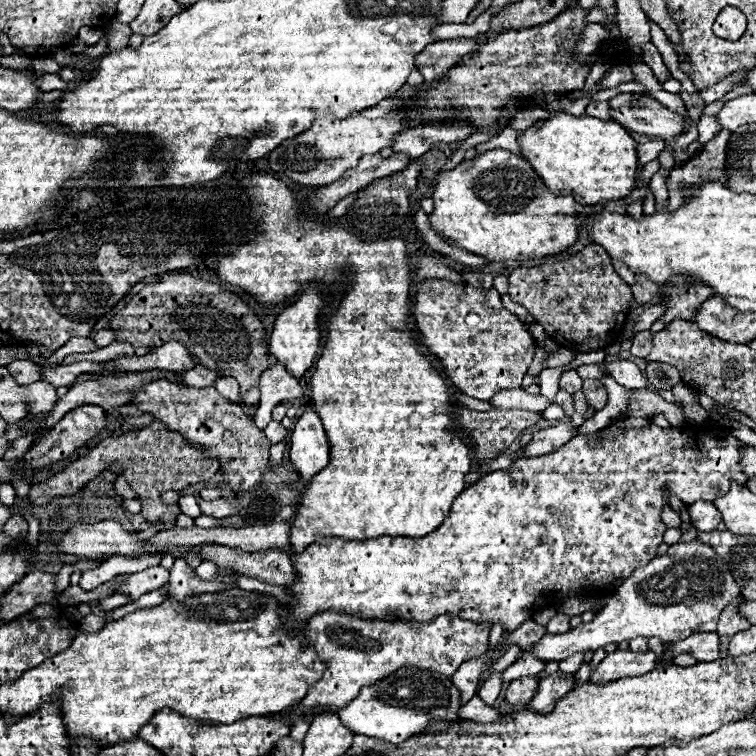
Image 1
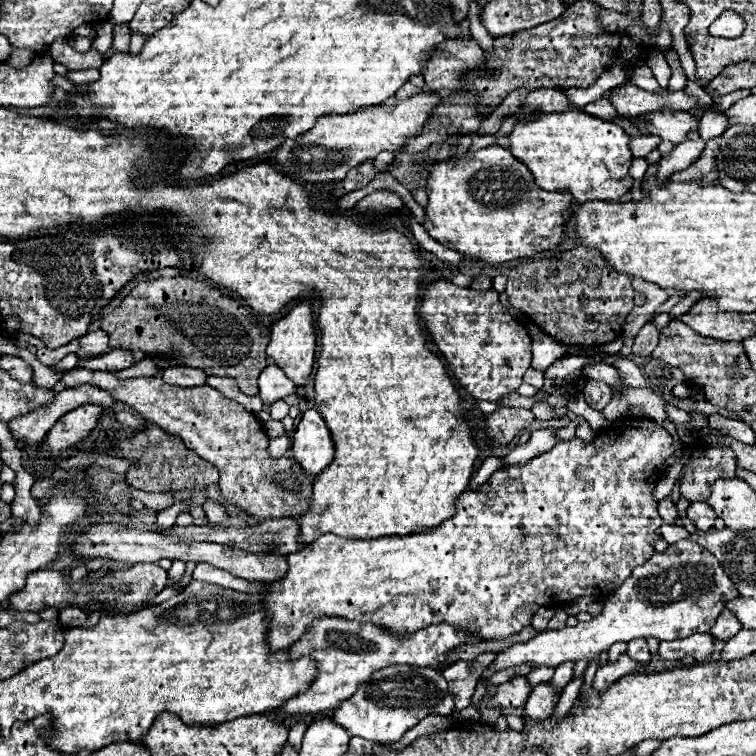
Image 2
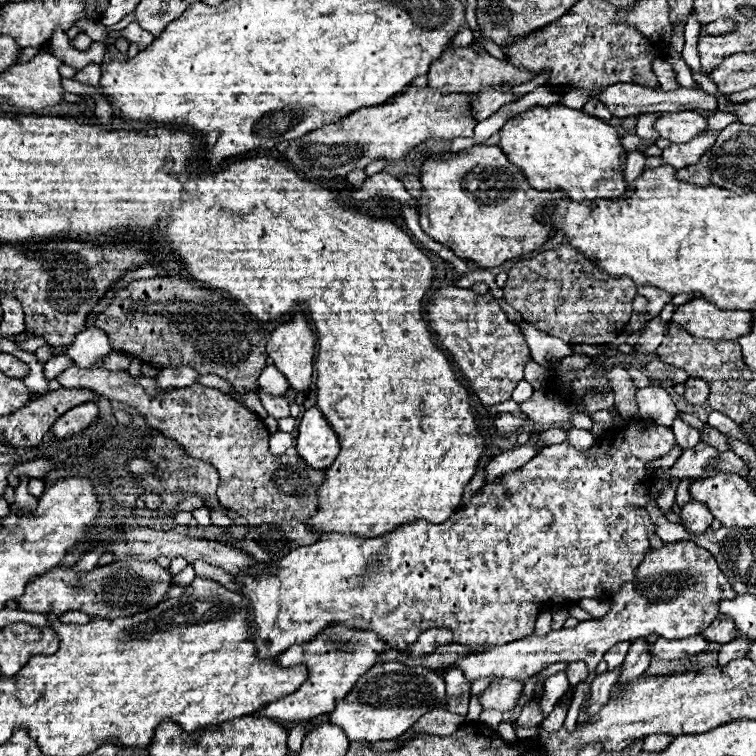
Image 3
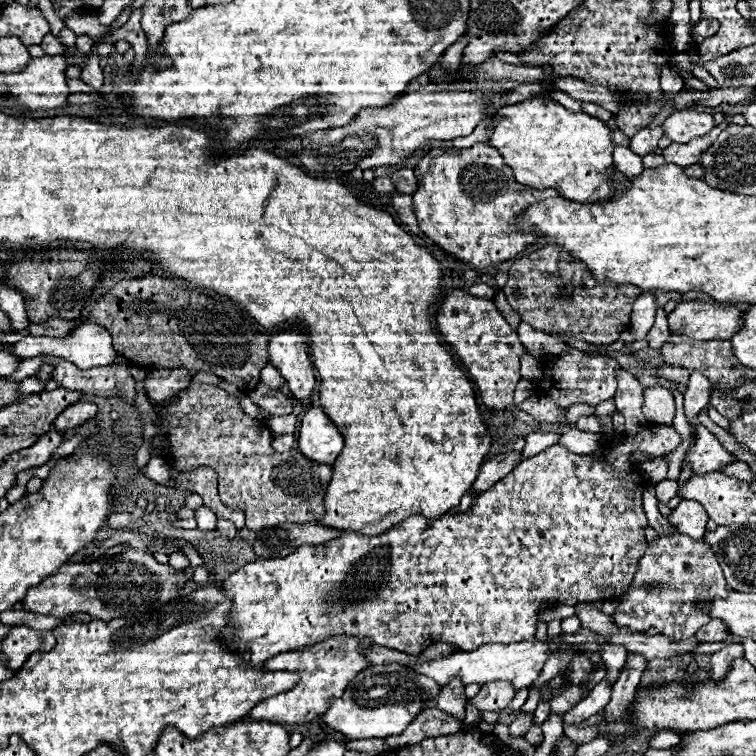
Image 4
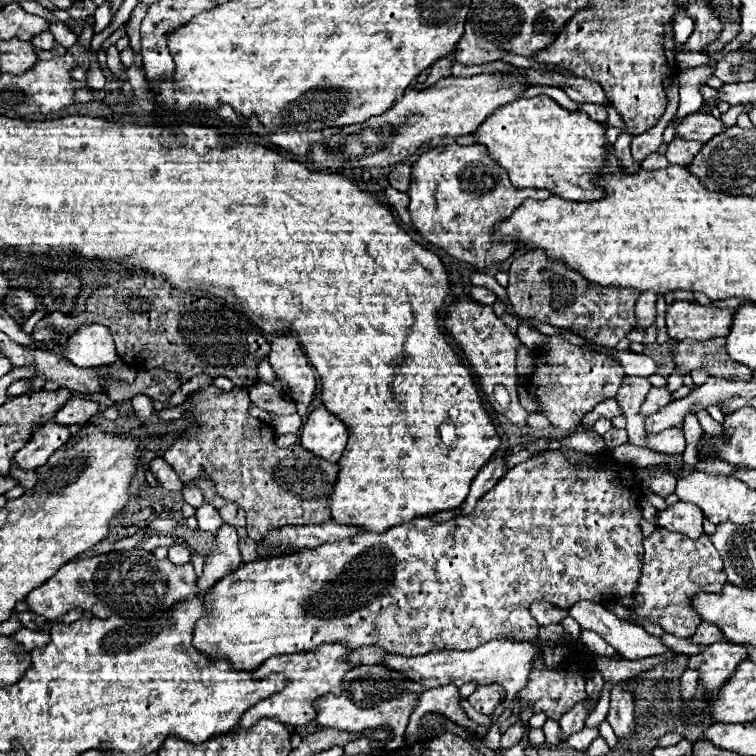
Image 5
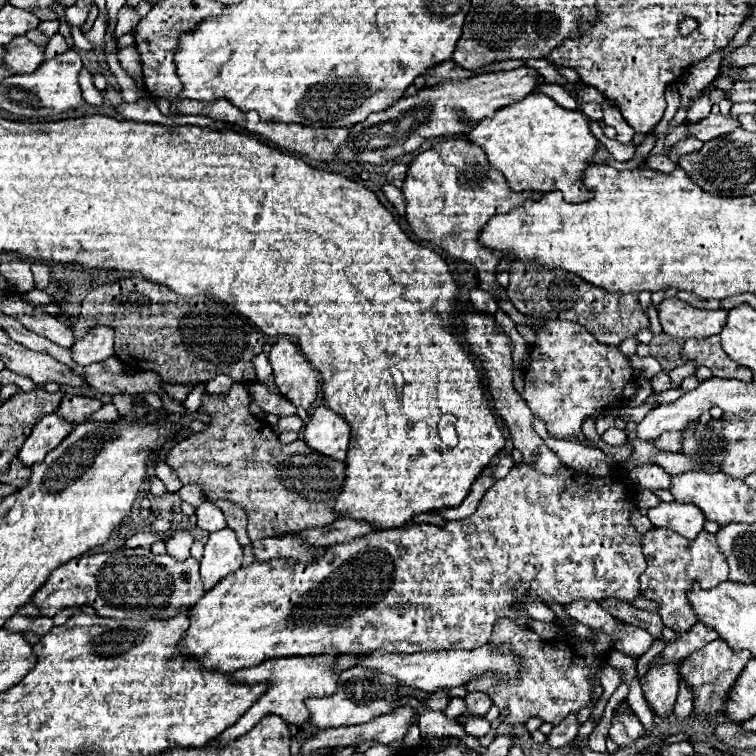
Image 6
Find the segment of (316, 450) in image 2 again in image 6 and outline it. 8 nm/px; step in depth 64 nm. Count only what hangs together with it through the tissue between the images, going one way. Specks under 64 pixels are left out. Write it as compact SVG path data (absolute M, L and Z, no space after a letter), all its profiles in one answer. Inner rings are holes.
M318 406L304 428L306 446L338 462L346 458L348 440L350 440L350 426L326 406Z

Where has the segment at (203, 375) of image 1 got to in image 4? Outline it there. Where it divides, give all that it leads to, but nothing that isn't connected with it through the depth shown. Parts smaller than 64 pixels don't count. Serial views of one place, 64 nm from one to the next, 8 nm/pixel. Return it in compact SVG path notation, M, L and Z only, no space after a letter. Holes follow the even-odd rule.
M174 368L174 370L152 370L144 380L144 390L152 400L166 400L180 390L188 388L192 380L192 374L186 368Z

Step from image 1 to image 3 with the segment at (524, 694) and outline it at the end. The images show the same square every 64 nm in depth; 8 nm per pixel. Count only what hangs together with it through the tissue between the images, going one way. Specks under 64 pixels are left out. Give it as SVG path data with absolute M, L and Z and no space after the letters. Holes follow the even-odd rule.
M518 680L494 682L480 694L480 704L484 708L494 708L494 710L506 712L506 710L516 708L522 690L524 690L524 684L520 684Z

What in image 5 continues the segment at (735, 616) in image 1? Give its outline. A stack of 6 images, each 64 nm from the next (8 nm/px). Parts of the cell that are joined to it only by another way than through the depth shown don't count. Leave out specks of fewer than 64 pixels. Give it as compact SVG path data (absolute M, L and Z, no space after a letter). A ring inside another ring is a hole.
M700 624L696 634L690 636L690 642L694 644L714 644L720 642L724 636L720 636L720 628L716 628L716 624Z

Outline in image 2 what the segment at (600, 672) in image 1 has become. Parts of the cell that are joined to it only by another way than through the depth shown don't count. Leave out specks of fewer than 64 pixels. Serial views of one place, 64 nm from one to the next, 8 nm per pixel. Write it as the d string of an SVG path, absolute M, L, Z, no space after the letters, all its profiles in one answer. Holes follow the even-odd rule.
M622 654L618 660L604 664L602 668L598 668L596 678L594 678L594 688L598 692L604 692L608 686L612 686L616 680L620 680L626 674L638 674L638 672L646 672L648 666L638 664L636 660L632 660L628 654Z

